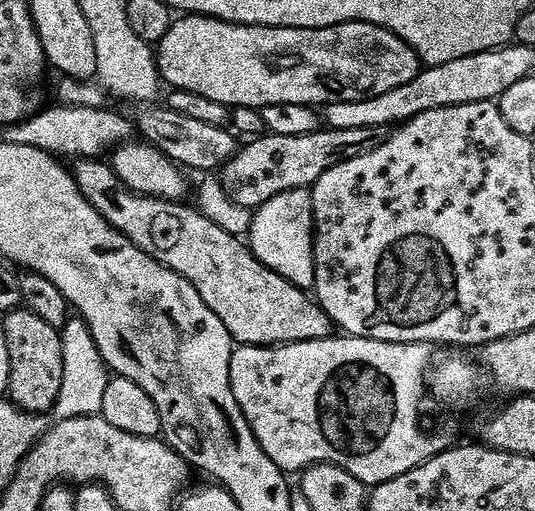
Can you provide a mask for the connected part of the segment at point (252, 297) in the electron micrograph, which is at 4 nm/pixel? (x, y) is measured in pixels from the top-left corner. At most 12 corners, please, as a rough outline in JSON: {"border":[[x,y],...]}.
{"border":[[80,157],[85,200],[236,343],[332,337],[304,287],[186,201]]}

